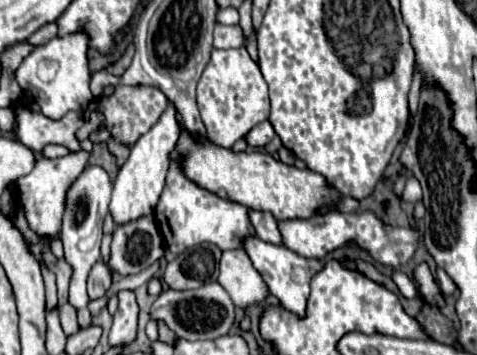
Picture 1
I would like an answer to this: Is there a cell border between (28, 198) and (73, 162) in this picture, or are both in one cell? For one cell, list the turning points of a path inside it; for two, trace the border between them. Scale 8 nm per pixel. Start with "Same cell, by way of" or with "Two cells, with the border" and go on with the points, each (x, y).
Same cell, by way of (53, 176)

